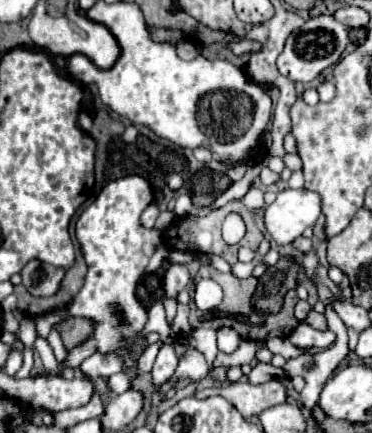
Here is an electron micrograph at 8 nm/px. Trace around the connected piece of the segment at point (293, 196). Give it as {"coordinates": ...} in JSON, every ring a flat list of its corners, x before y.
{"coordinates":[[283,189,277,193,277,199,265,207,265,227,273,241,279,245,289,245,293,239,301,237,307,227,313,227,321,215,321,197,315,191,307,189]]}

